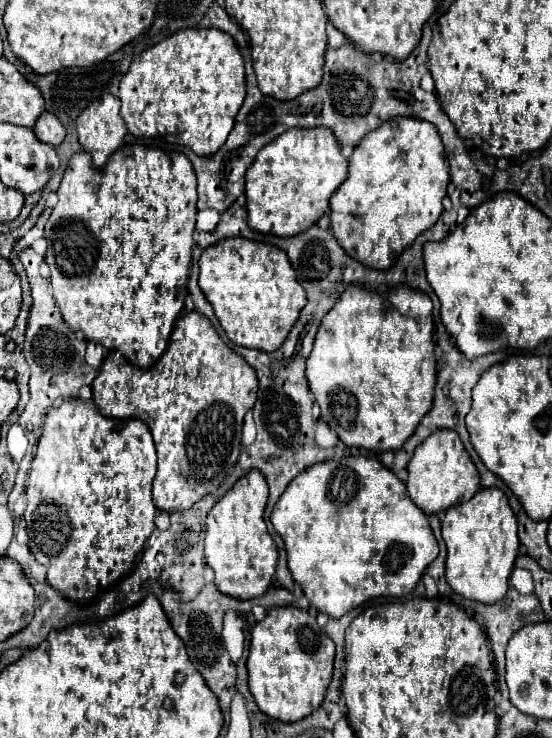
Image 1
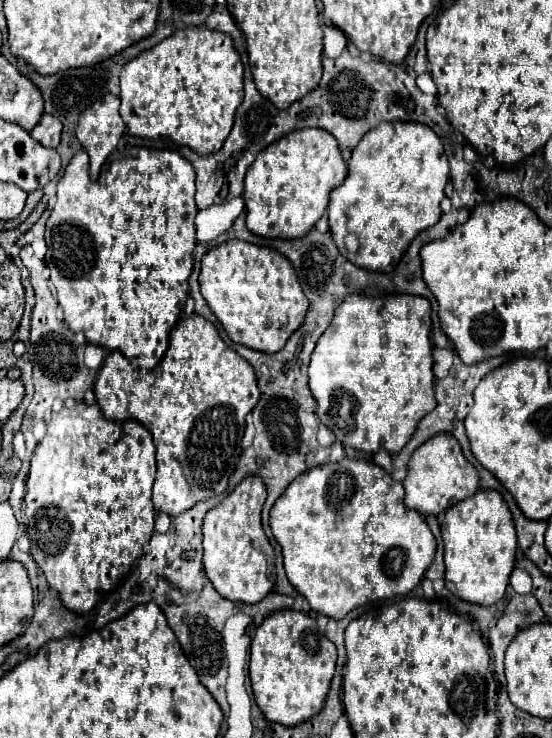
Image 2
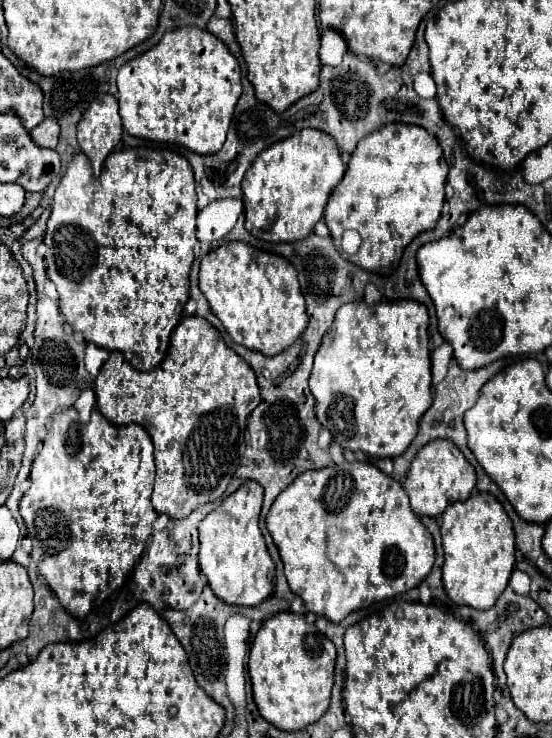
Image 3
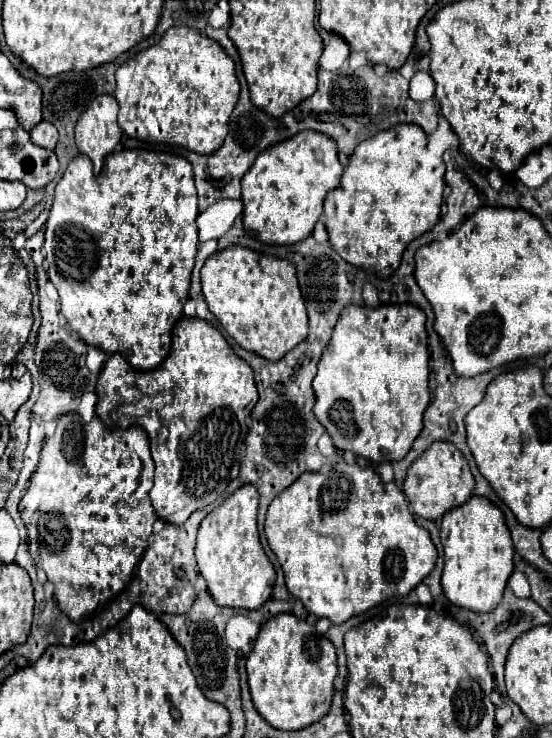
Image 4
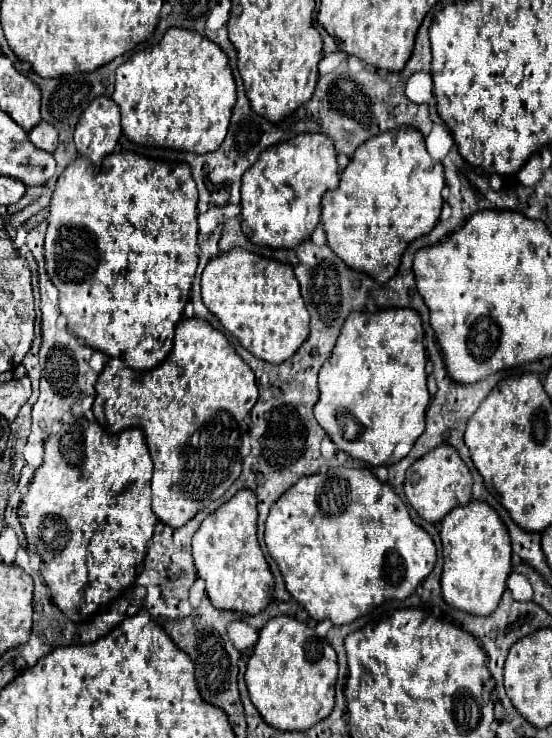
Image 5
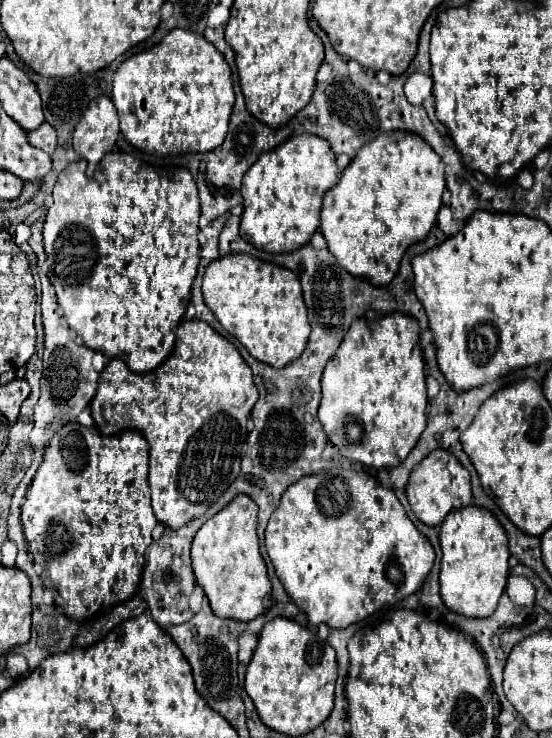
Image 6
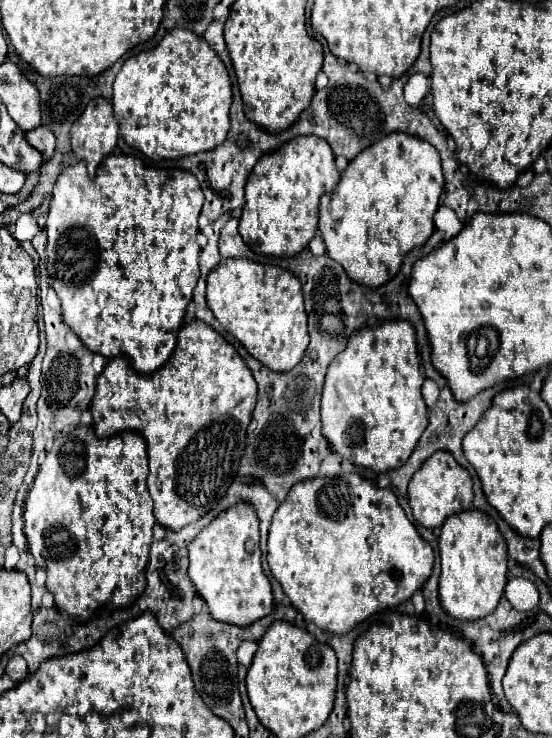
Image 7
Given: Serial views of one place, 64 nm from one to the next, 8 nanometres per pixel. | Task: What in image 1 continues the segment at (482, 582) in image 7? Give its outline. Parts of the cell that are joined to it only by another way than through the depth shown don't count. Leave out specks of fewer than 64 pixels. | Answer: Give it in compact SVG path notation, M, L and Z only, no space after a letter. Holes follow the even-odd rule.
M482 488L468 502L446 510L442 520L442 538L448 548L446 582L456 594L482 604L494 604L504 598L520 546L516 526L508 498L498 488Z

